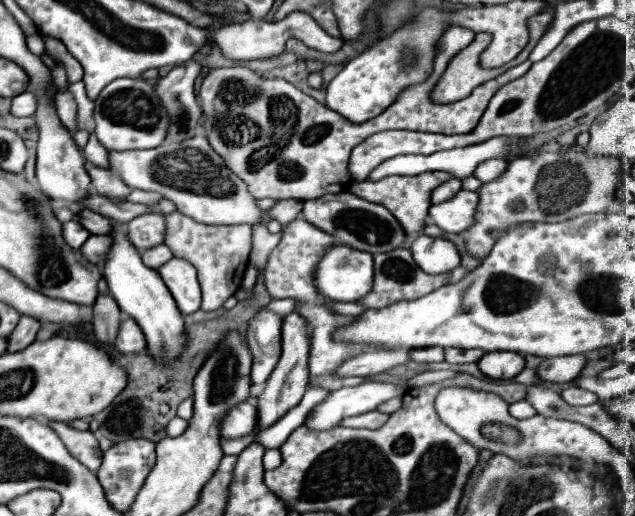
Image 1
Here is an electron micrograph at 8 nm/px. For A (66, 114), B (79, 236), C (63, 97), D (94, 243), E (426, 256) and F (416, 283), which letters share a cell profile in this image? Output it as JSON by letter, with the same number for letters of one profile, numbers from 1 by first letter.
{"A":1,"B":2,"C":1,"D":3,"E":4,"F":5}

